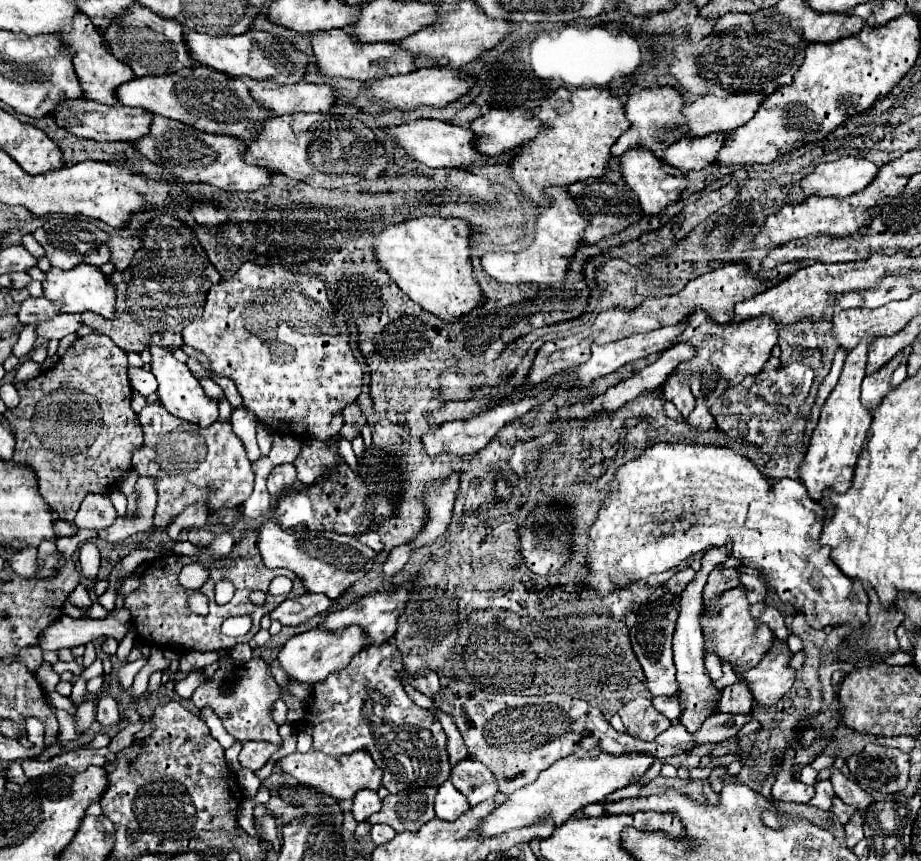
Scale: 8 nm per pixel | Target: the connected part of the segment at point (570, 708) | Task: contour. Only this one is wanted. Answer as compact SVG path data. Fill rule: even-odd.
M452 680L432 702L436 710L452 716L468 748L468 758L488 766L488 770L496 776L502 794L512 794L516 788L534 782L550 764L582 748L600 748L616 756L632 750L650 752L658 758L680 754L680 750L668 746L664 748L656 742L642 742L628 734L616 732L598 708L592 708L588 702L568 694L484 692L462 680ZM536 738L540 738L540 746Z

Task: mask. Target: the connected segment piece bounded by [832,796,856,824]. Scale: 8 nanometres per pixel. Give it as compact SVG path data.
M836 796L836 798L834 798L834 802L832 802L832 812L838 816L838 820L840 820L842 824L846 824L846 822L850 820L850 816L856 812L856 808L852 808L852 806L844 804L844 802Z

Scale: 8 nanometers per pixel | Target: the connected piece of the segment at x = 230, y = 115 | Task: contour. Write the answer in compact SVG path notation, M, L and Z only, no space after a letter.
M208 66L186 68L186 72L182 70L168 76L134 78L122 84L116 90L116 96L124 106L138 106L152 114L160 114L194 126L196 130L210 134L228 134L246 142L248 136L252 136L252 124L256 124L256 120L268 120L268 116L274 116L274 112L268 112L268 108L258 110L256 100L252 100L248 88L240 78L230 78Z

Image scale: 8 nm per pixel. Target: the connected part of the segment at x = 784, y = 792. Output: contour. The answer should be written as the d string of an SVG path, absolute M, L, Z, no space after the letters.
M794 737L789 742L784 753L778 778L776 778L774 788L772 788L772 800L774 800L774 802L806 804L806 802L810 802L810 798L814 796L814 786L808 786L808 784L802 784L802 782L794 782L794 780L792 780L791 768L795 754L792 744L795 744L797 741L798 739Z

